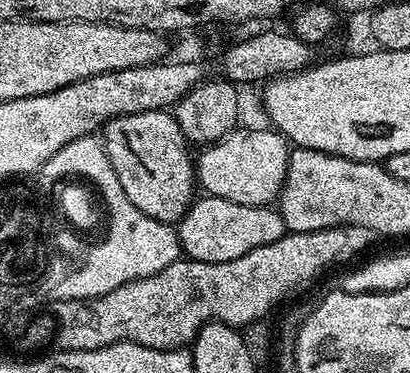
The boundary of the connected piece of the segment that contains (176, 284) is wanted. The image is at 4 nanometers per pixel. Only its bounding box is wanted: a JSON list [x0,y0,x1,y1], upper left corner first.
[53,225,376,351]

